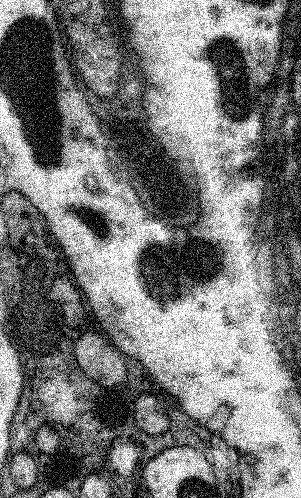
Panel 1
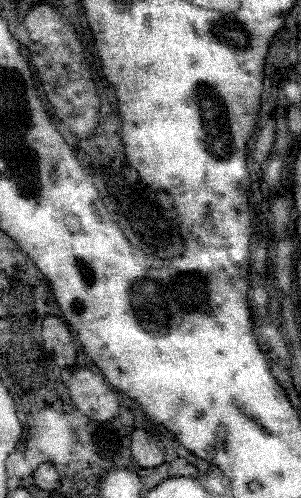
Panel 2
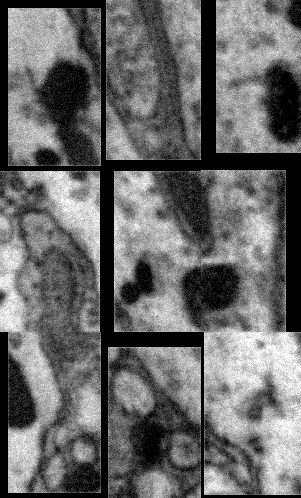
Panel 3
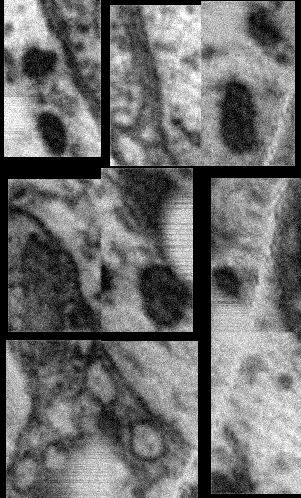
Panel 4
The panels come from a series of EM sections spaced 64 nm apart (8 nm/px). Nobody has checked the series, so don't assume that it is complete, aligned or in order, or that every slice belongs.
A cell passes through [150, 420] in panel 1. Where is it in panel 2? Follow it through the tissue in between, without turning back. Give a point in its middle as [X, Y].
[149, 453]

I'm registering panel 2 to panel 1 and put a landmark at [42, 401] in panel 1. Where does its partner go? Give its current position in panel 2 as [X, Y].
[36, 441]

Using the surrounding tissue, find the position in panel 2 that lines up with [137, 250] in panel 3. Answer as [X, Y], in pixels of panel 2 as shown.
[82, 262]

